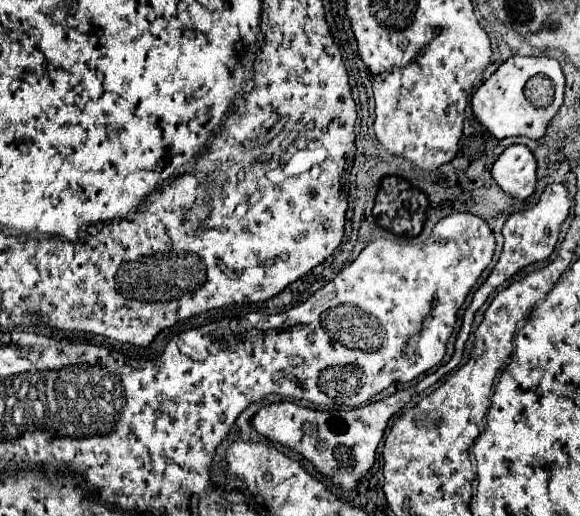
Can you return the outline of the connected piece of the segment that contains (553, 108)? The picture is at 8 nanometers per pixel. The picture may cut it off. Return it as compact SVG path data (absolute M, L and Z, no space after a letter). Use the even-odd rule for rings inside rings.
M512 56L508 58L472 96L472 110L478 116L480 124L484 124L496 138L508 138L508 136L526 136L532 140L538 140L546 134L546 126L550 120L558 114L558 110L564 104L564 74L554 58L530 58L530 56ZM546 74L556 84L554 102L548 108L534 108L522 94L524 84L536 76Z

